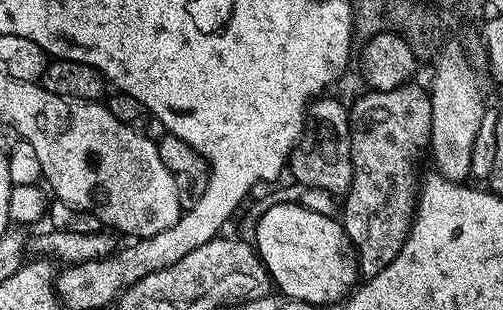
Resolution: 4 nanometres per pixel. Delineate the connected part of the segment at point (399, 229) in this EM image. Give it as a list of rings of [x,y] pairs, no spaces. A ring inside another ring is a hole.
[[[417,82],[399,86],[395,90],[374,92],[365,90],[349,108],[351,126],[351,166],[353,181],[343,197],[343,223],[349,241],[357,254],[357,270],[362,277],[379,274],[399,254],[413,224],[413,209],[419,195],[419,175],[413,165],[417,151],[428,149],[431,134],[431,98]]]

